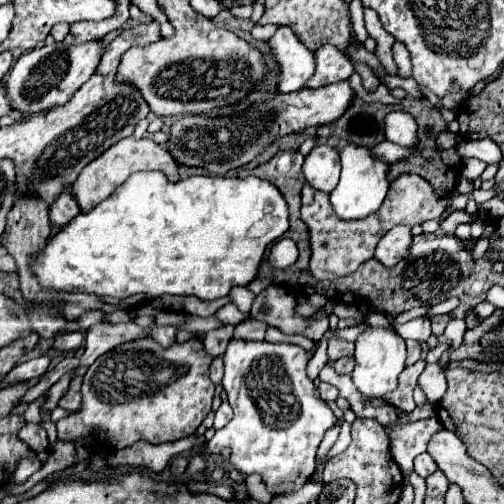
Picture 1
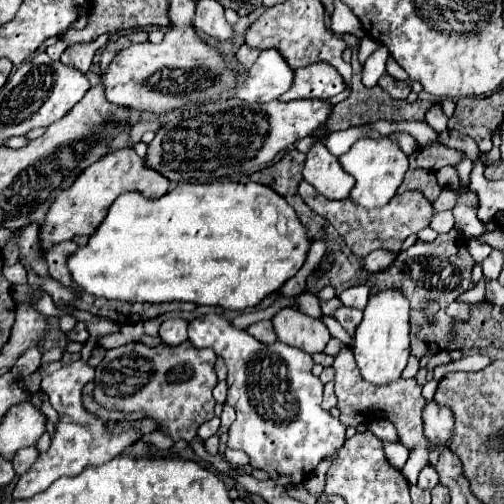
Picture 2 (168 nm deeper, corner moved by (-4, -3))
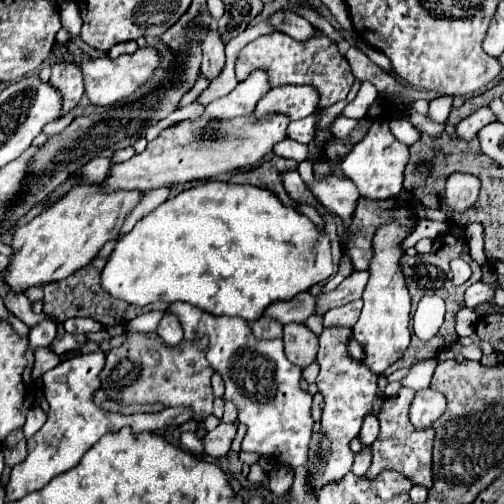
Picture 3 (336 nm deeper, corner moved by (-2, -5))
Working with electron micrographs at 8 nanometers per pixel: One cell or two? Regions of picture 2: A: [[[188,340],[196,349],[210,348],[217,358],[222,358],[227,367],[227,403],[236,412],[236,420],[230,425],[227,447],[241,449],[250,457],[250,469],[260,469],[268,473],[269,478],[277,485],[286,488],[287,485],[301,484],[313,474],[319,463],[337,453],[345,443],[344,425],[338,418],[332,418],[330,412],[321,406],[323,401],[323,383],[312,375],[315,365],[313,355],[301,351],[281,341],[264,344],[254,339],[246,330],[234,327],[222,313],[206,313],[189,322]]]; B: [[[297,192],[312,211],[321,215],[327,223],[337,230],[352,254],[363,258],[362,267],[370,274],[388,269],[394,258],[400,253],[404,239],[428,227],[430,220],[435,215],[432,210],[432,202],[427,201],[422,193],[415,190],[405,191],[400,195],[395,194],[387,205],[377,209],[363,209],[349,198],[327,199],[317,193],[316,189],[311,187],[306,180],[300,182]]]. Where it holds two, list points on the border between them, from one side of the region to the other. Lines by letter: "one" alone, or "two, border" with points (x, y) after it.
A: one
B: two, border (396, 254), (390, 250), (379, 248), (372, 250), (363, 258)

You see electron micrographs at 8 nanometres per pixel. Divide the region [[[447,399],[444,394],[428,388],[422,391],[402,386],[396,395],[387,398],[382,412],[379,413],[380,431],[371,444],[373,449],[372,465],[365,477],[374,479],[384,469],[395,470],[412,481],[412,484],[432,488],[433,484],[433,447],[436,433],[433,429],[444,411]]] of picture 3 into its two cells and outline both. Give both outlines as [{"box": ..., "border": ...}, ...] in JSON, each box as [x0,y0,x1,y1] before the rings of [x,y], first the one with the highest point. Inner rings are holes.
[{"box":[365,386,436,488],"border":[[[402,386],[396,395],[387,398],[382,412],[379,413],[380,431],[371,444],[373,449],[372,465],[365,477],[374,479],[384,469],[395,470],[412,481],[412,484],[432,488],[433,484],[433,447],[436,433],[433,428],[417,430],[409,418],[409,407],[416,396],[414,389]]]},{"box":[409,388,447,430],"border":[[[428,388],[416,392],[409,407],[409,418],[417,430],[433,428],[444,411],[446,411],[447,399],[444,394]]]}]

